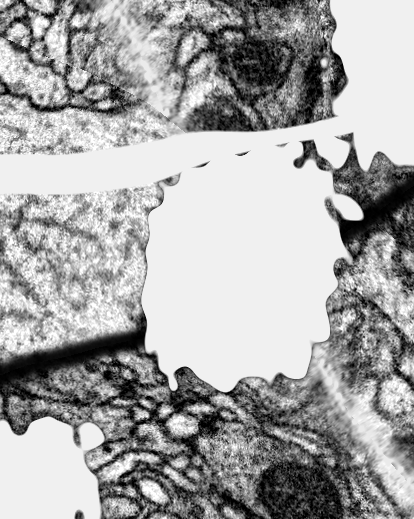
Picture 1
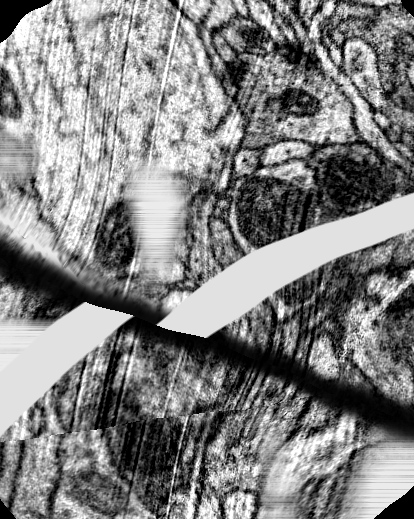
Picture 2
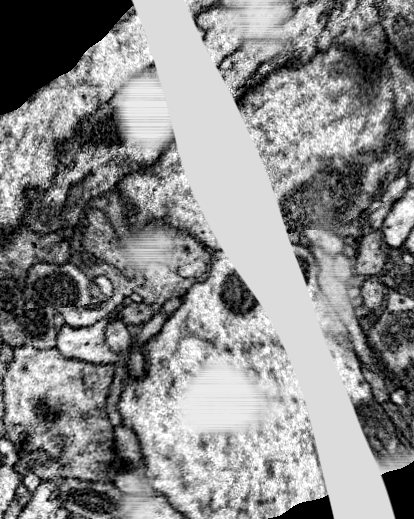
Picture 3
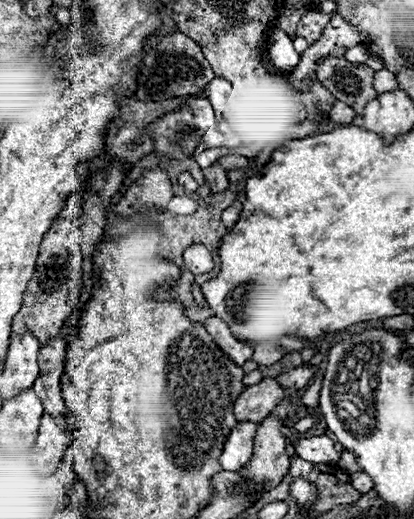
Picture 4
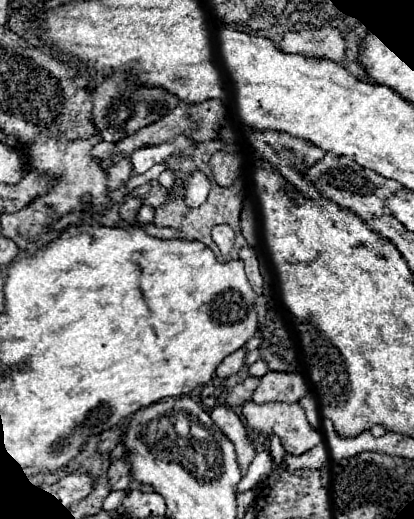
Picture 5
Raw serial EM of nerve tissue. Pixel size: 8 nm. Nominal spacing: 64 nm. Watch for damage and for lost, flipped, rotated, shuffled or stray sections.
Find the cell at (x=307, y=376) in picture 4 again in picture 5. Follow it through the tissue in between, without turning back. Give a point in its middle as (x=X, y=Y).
(x=243, y=392)

